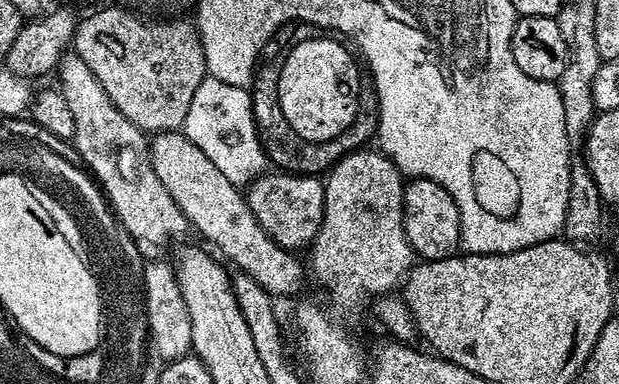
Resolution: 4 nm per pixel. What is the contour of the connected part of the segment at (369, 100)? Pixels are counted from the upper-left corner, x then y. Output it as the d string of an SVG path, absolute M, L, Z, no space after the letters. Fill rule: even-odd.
M367 74L361 80L361 96L359 101L359 113L355 115L353 121L341 134L337 134L328 140L312 145L311 141L301 139L291 127L285 128L263 128L259 131L259 144L267 155L268 161L272 165L276 164L276 169L287 174L297 176L317 176L322 177L331 171L340 160L352 152L360 151L364 146L372 143L373 137L379 131L379 101L375 95L375 77Z

